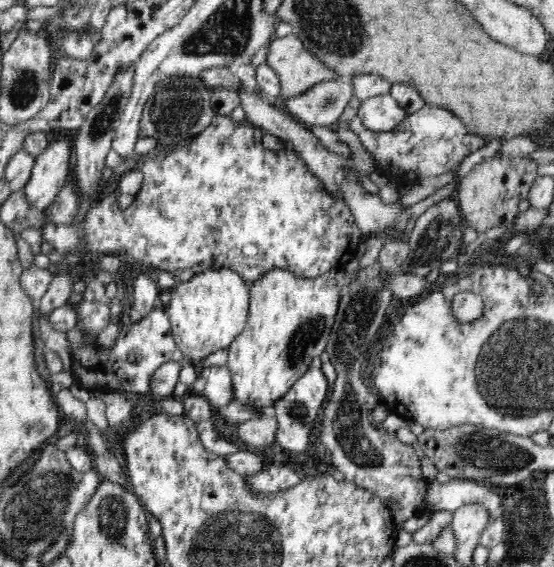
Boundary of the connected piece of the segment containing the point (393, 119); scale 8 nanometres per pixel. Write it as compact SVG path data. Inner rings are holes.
M391 95L366 97L358 108L357 117L374 132L388 132L404 120L407 114Z

